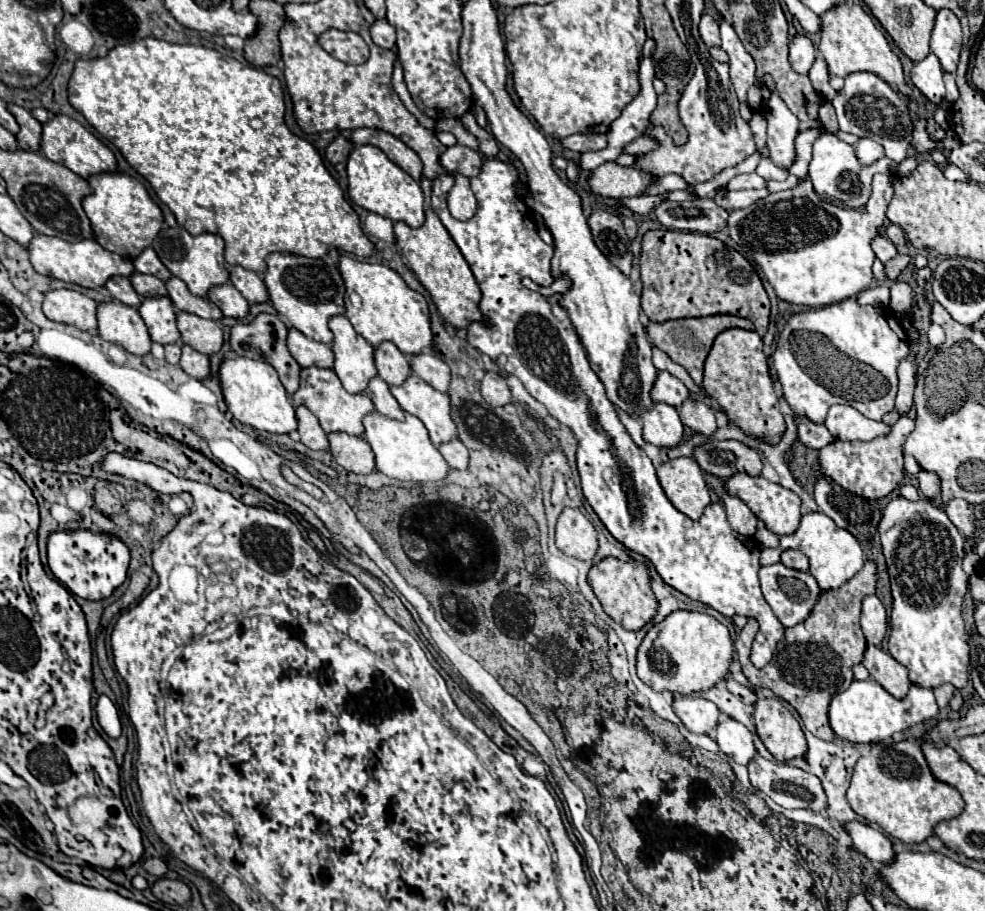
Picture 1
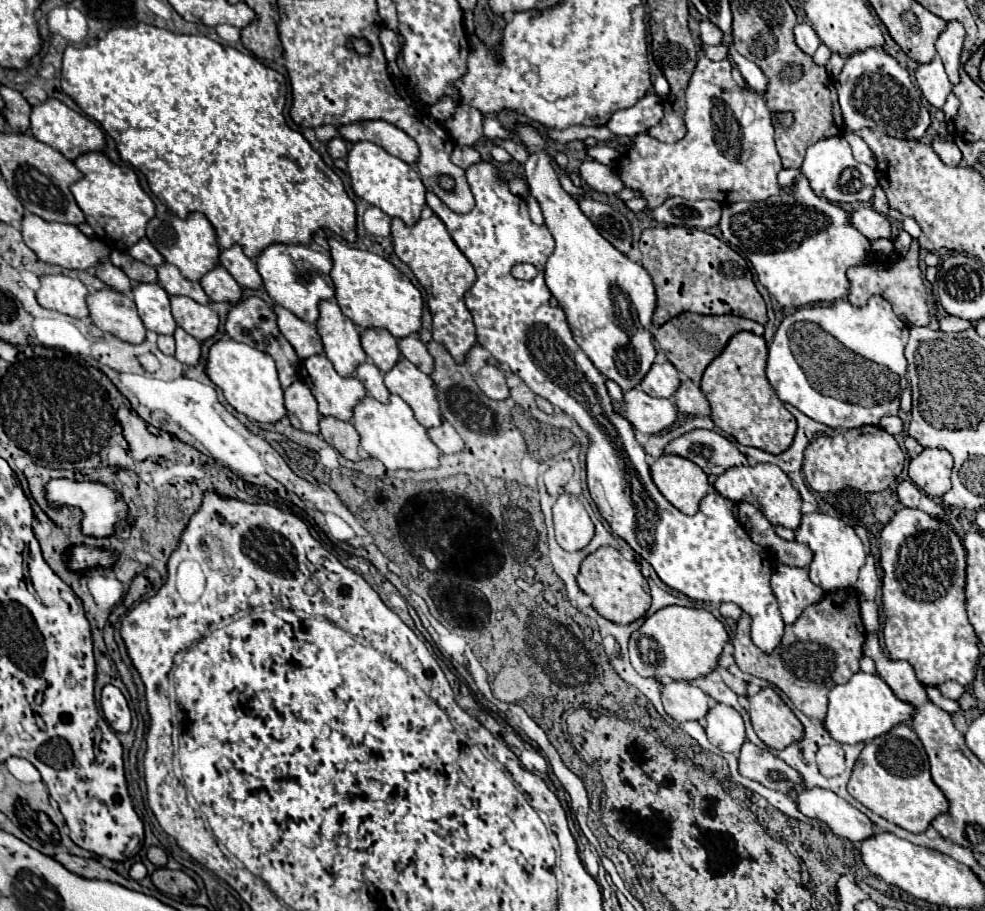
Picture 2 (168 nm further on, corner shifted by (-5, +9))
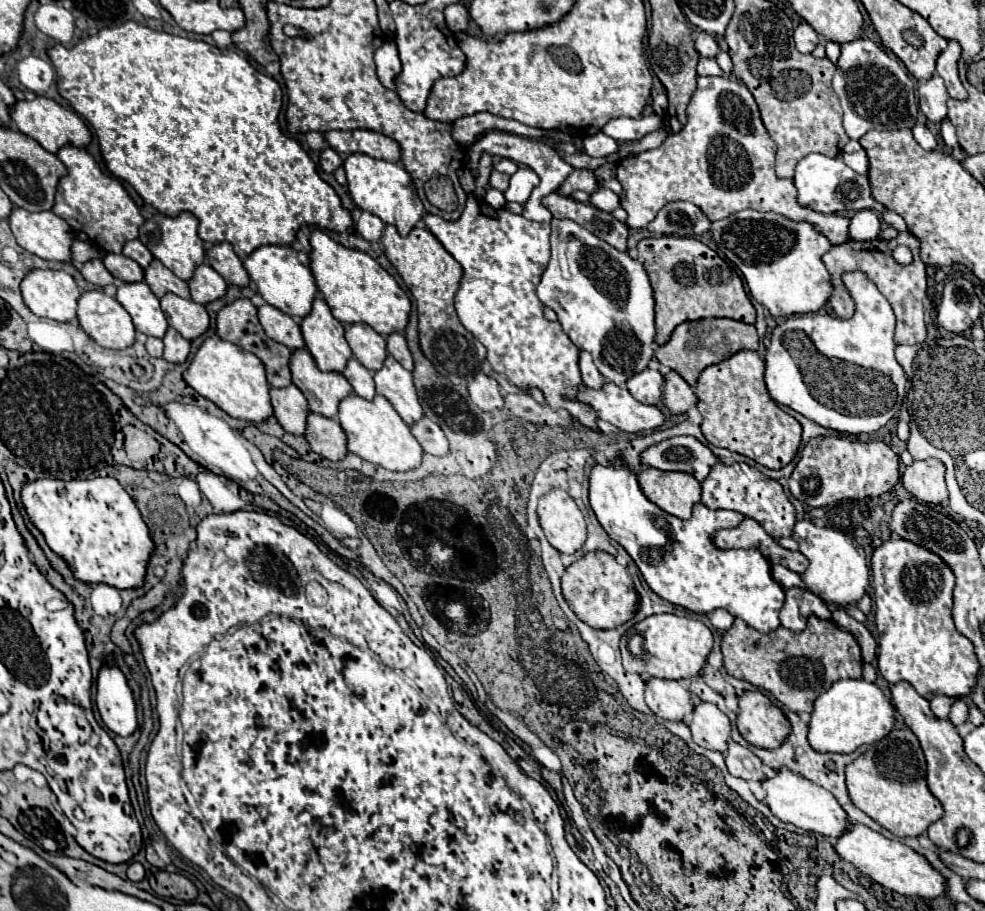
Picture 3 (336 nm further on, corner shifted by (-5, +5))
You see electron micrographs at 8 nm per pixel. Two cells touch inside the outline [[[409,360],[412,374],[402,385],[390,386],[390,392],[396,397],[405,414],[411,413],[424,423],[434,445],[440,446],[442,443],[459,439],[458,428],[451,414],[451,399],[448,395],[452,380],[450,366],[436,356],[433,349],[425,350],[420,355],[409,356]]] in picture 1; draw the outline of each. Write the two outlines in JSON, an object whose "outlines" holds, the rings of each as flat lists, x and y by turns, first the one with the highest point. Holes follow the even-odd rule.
{"outlines":[[[433,349,420,355,409,356,412,374,417,375,428,385,442,393,448,393,452,374,450,366,436,356]],[[414,374,402,385,390,386,390,392,396,397,405,414,411,413,424,423,434,445,440,446,459,439,448,393,434,389]]]}

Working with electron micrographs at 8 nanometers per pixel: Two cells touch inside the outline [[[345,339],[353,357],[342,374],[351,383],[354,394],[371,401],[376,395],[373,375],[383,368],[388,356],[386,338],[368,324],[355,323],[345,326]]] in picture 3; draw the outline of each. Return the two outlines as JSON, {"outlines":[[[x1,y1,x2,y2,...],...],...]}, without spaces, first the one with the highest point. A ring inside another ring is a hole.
{"outlines":[[[364,323,346,325,345,339,353,351,353,357,367,370,375,373,383,368,388,356,386,338,375,332,371,326]],[[351,357,347,362,347,366,342,372,343,376,346,376,351,387,353,388,354,394,365,398,365,400,373,400,376,395,376,387,373,375,370,370,367,370,359,360]]]}

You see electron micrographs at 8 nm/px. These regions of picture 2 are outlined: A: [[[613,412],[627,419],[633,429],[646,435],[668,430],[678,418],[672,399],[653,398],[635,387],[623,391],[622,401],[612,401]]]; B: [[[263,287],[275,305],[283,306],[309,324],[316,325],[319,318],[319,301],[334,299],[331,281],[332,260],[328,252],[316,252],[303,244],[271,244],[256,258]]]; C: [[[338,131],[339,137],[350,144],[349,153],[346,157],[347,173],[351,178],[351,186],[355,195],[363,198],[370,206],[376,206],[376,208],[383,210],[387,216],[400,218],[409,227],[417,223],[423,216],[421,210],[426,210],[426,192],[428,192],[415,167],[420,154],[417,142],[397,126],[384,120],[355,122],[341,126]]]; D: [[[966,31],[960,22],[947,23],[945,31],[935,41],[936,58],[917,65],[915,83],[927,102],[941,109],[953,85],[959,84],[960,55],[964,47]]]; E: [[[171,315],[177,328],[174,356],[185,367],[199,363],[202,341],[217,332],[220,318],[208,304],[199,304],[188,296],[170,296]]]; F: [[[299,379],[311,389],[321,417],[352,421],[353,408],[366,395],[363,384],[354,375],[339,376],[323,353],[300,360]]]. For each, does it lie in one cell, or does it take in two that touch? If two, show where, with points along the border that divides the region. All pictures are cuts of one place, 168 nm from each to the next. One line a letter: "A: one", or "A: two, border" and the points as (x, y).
A: one
B: one
C: two, border (350, 145), (356, 141), (370, 141), (414, 166)
D: two, border (936, 57), (942, 63), (947, 78), (954, 84)
E: two, border (178, 327), (182, 327), (201, 341)
F: one

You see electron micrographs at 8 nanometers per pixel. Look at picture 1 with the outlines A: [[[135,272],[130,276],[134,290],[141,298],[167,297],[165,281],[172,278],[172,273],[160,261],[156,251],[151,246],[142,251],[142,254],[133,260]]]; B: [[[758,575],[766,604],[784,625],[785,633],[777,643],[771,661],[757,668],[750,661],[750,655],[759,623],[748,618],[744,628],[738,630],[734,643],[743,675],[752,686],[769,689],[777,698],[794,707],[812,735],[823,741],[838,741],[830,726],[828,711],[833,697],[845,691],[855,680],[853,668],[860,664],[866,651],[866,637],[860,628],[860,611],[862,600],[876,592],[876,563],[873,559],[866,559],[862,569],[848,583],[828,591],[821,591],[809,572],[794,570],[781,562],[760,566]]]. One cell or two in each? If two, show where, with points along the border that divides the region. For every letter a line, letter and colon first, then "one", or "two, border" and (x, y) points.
A: two, border (135, 272), (153, 274), (164, 282)
B: two, border (821, 591), (808, 616), (800, 622), (785, 628)

